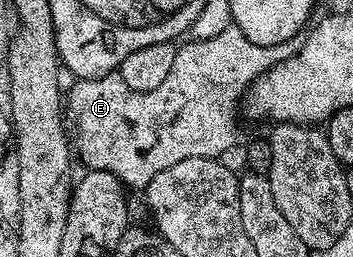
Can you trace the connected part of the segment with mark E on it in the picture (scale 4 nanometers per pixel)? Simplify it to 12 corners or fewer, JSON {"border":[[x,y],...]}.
{"border":[[230,24],[186,41],[146,94],[114,72],[67,90],[91,170],[144,188],[220,159],[237,106],[289,57]]}

